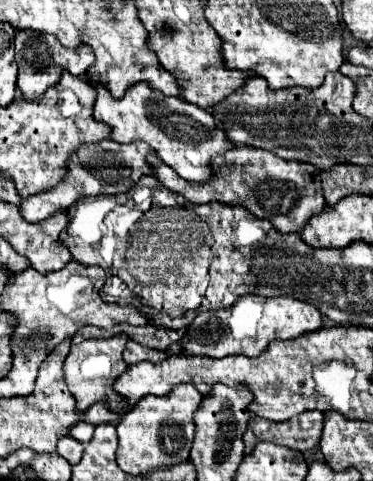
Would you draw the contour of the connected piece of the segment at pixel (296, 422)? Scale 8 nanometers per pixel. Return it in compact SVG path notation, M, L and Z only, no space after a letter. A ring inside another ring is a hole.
M319 410L301 412L285 422L271 422L267 418L253 416L243 434L245 452L249 452L259 440L265 442L269 440L277 446L287 446L297 452L305 452L319 444L321 430L323 430L323 412Z

